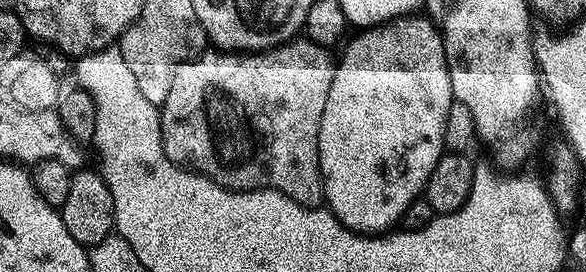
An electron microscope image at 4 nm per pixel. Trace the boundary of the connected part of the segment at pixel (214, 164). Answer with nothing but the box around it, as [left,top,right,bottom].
[159,37,335,208]

